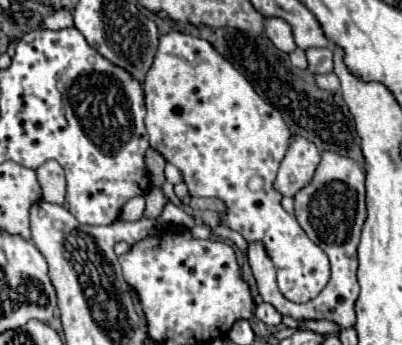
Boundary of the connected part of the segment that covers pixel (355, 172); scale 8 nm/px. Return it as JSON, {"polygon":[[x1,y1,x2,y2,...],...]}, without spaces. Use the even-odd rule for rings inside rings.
{"polygon":[[324,151,322,161,314,171,314,179,294,195,294,217,306,231,306,235,322,247,322,251,330,259,330,283,320,291,318,297,314,297,308,303,290,303,286,301,278,287,276,287,276,269,270,261,266,249,262,243,250,243,248,245,248,259,250,267,254,271,260,297,266,303,272,303,280,315,288,315,292,319,326,319,336,323,340,329,354,327,356,323,356,311,354,303,358,297,358,281,356,281,356,269,358,269,358,241,360,241,360,229,366,221,366,201,364,201,364,169,350,157,338,155,334,151]]}

